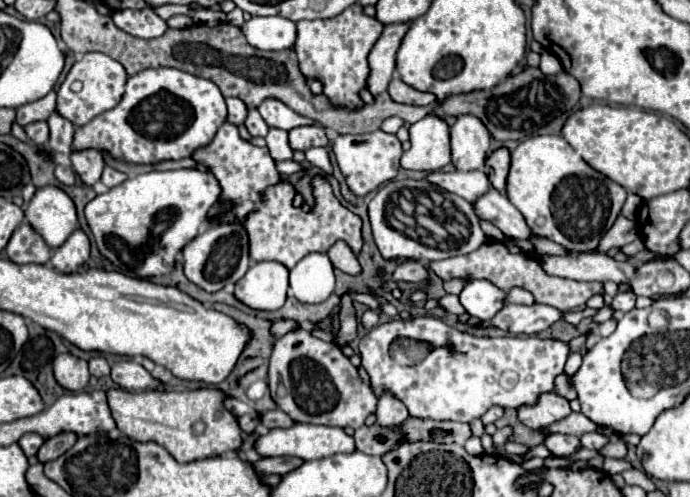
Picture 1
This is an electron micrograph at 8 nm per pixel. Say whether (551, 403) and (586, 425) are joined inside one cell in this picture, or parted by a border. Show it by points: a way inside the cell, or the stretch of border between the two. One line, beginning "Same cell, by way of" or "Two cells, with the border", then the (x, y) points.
Two cells, with the border (539, 430), (547, 425), (554, 424), (554, 422), (559, 422), (573, 413)

